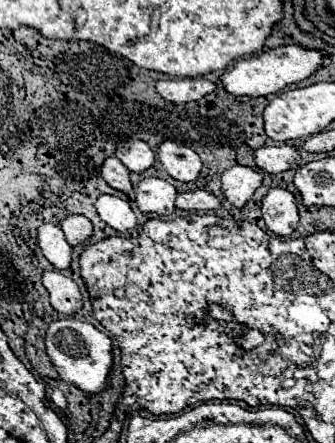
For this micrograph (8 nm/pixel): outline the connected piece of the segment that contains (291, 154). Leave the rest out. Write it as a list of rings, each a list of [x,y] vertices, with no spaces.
[[[278,143],[278,145],[270,145],[270,147],[260,147],[254,157],[256,157],[258,169],[268,171],[268,173],[288,171],[288,169],[296,167],[296,165],[302,161],[300,153],[298,153],[292,145],[288,145],[288,143]]]

